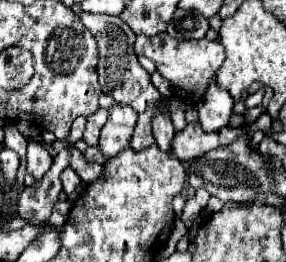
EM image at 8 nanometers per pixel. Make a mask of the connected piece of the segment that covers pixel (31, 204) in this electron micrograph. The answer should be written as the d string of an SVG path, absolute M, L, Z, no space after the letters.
M65 143L63 151L57 153L49 173L43 179L35 181L31 187L23 189L17 207L19 217L29 219L31 223L45 223L51 217L53 205L61 195L61 173L69 167L71 147L73 143Z

